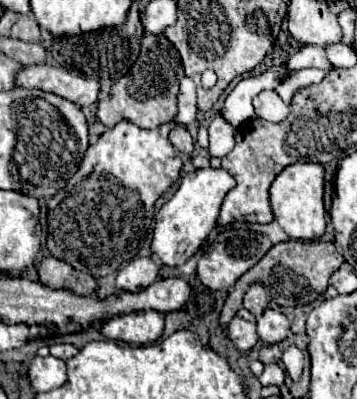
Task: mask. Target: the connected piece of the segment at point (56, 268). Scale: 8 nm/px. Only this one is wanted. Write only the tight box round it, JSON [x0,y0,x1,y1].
[38,256,96,296]

